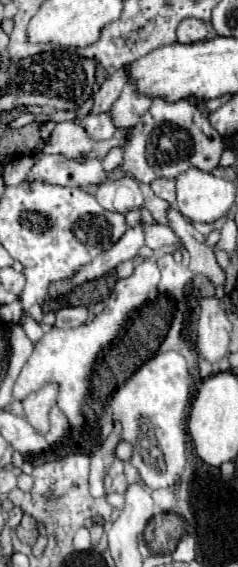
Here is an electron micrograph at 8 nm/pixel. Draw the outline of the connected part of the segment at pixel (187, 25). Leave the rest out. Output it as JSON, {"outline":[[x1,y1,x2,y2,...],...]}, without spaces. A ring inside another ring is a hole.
{"outline":[[196,18,182,20,182,22,178,24,176,36,178,36,178,42,180,42,180,44,200,42,200,40,206,38,206,24,204,24,202,20,196,20]]}

